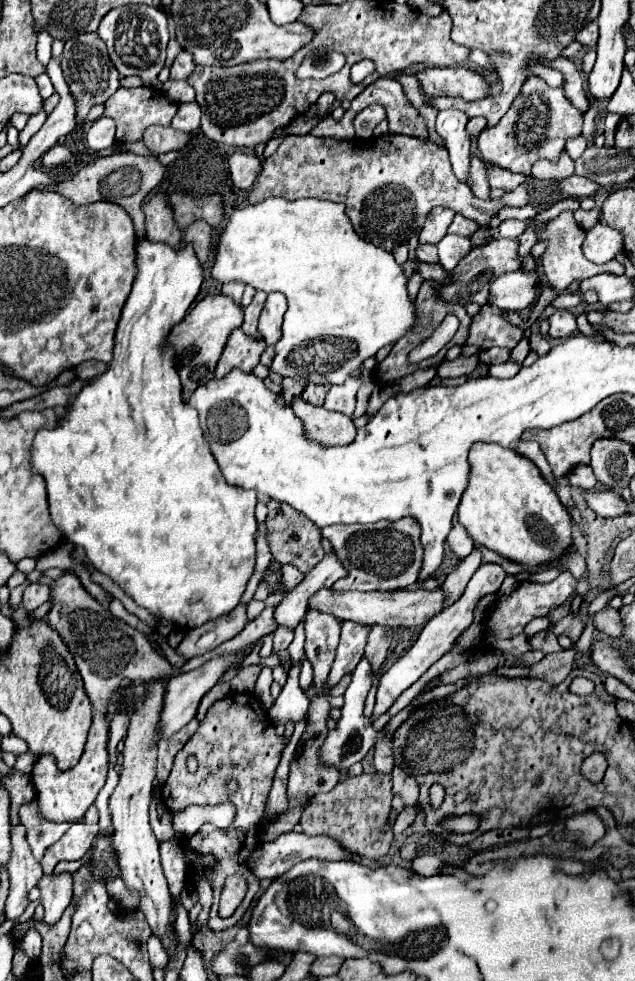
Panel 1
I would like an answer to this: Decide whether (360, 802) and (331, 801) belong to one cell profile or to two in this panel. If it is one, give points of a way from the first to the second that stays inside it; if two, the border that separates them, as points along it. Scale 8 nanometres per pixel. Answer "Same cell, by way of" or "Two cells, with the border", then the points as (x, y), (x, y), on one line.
Same cell, by way of (345, 799)

